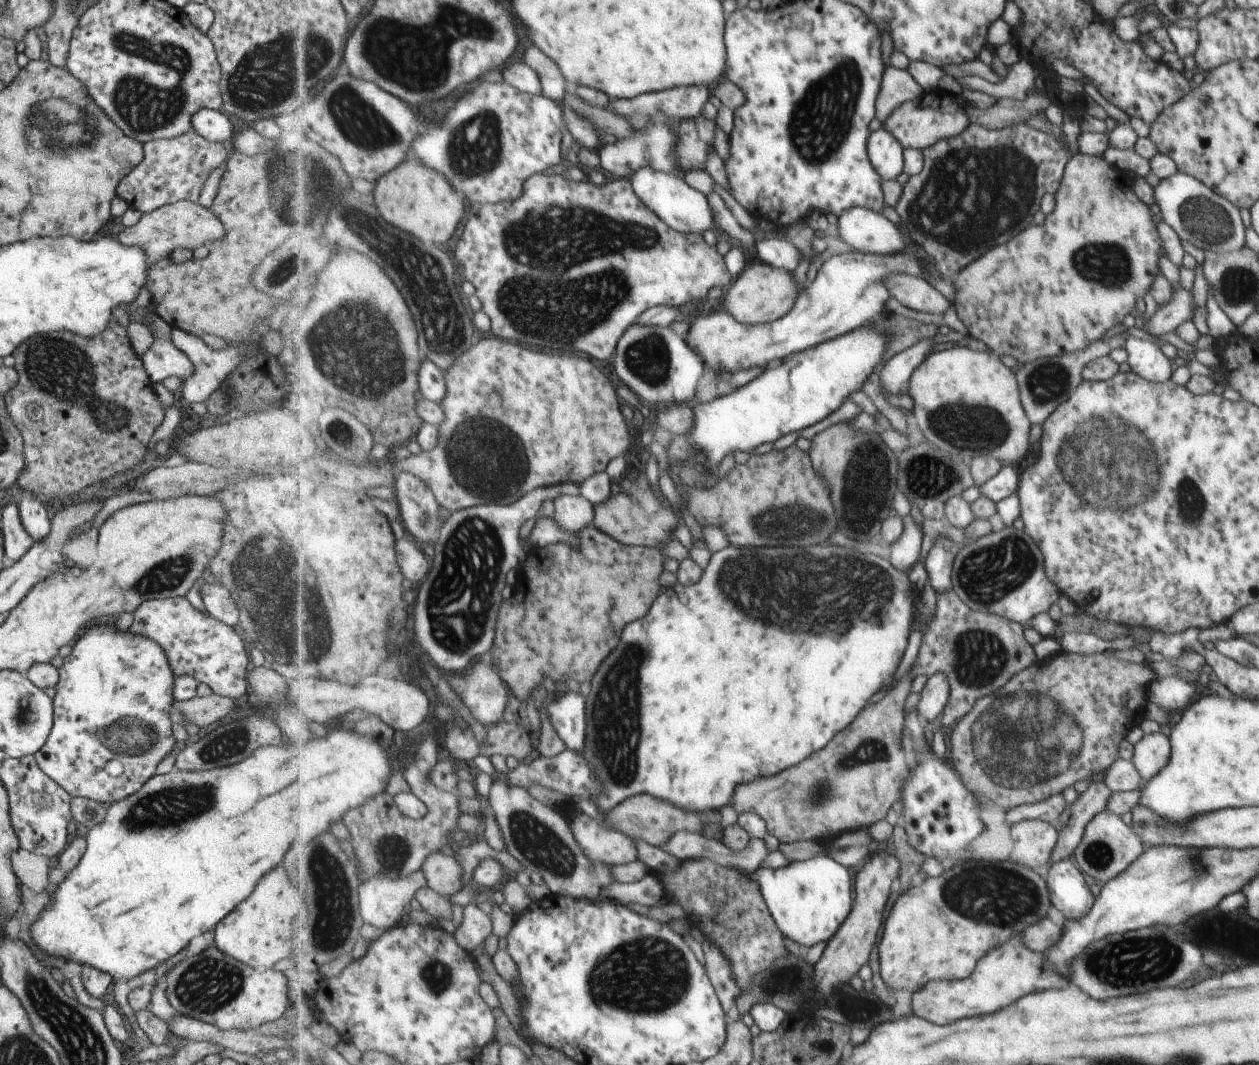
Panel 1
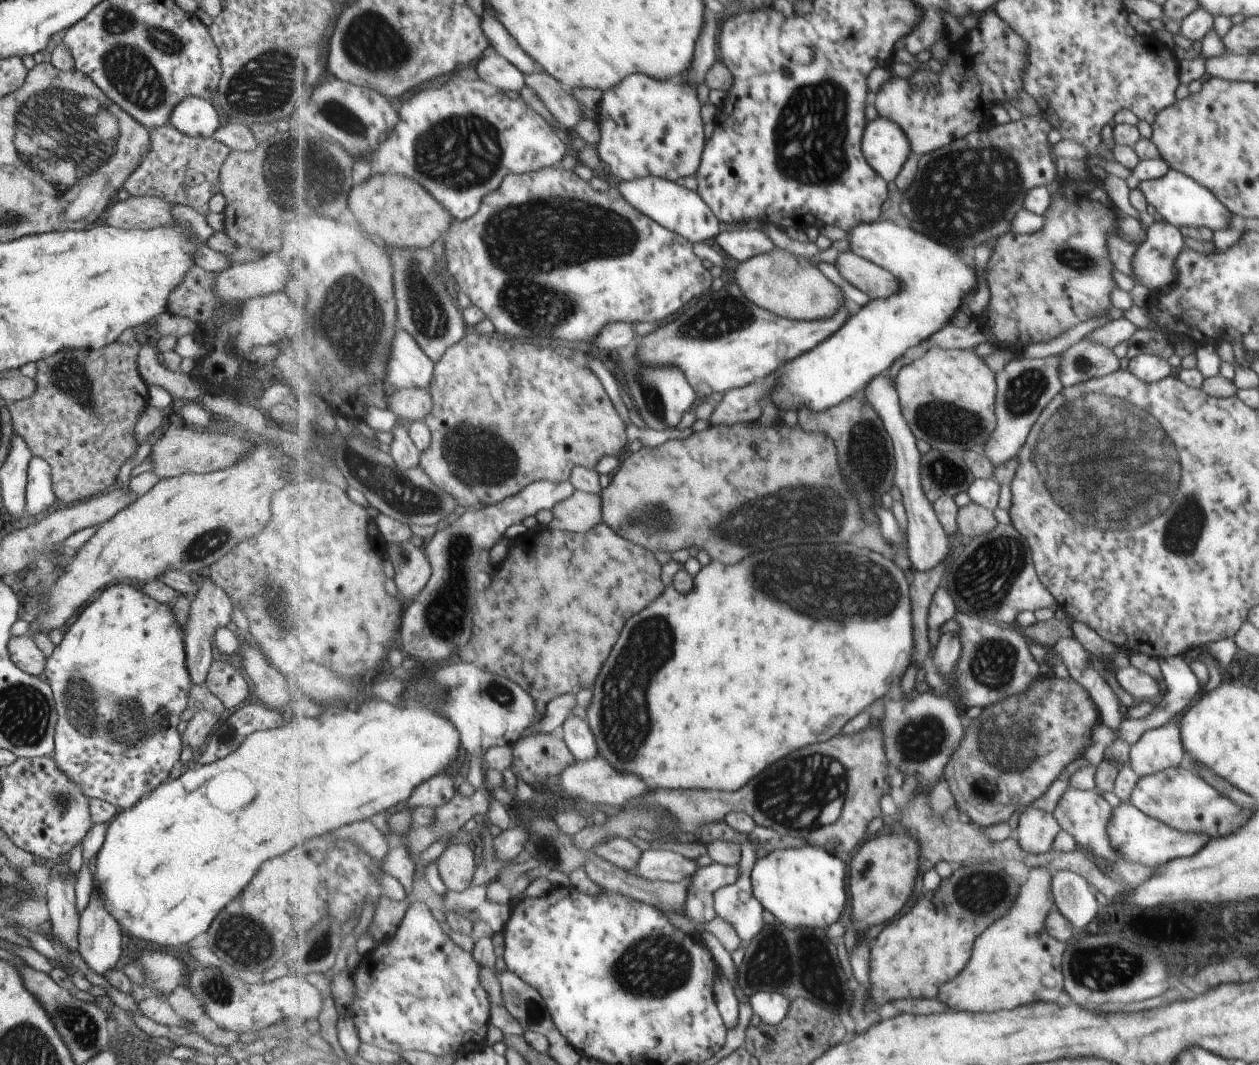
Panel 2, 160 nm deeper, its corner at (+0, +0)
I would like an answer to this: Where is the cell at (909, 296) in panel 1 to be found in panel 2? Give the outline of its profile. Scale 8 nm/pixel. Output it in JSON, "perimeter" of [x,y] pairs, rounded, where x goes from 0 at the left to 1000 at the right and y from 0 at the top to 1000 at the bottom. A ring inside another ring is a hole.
{"perimeter":[[[677,235],[668,238],[662,251],[667,259],[692,281],[706,280],[714,272],[714,263],[708,254]]]}

